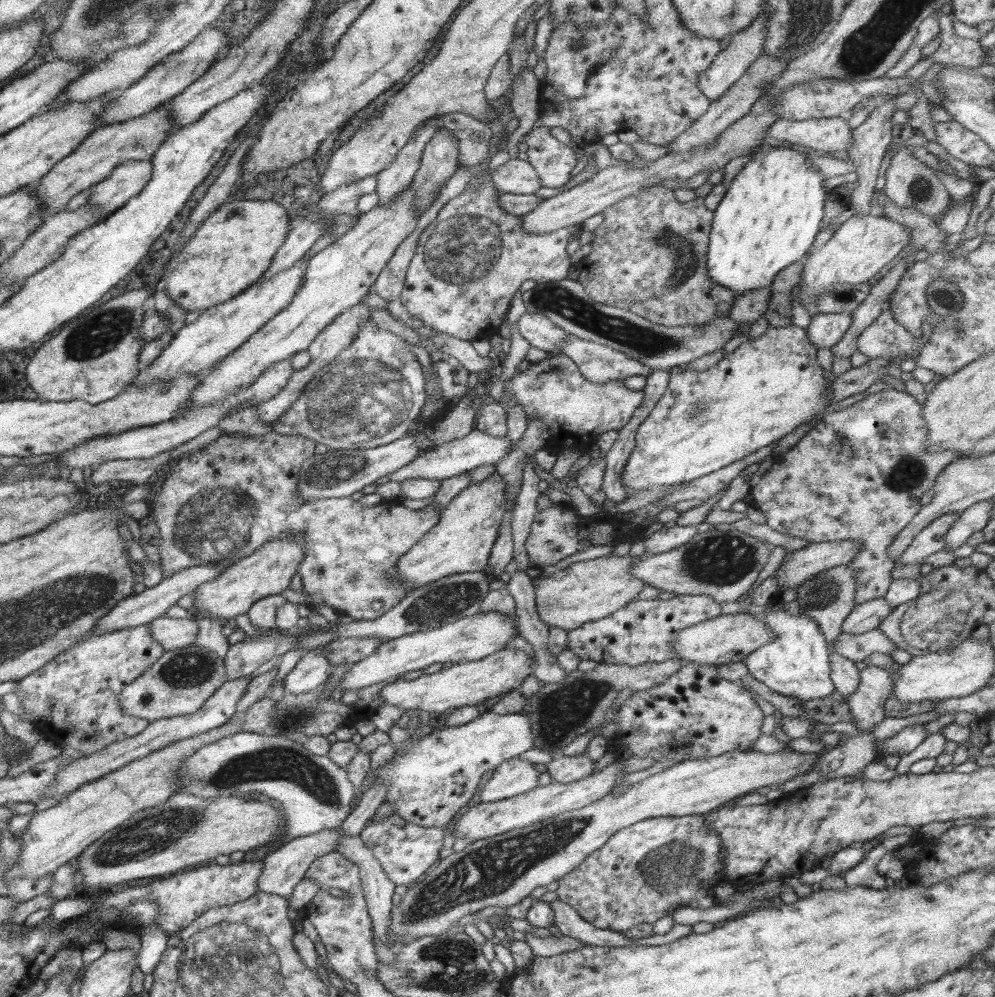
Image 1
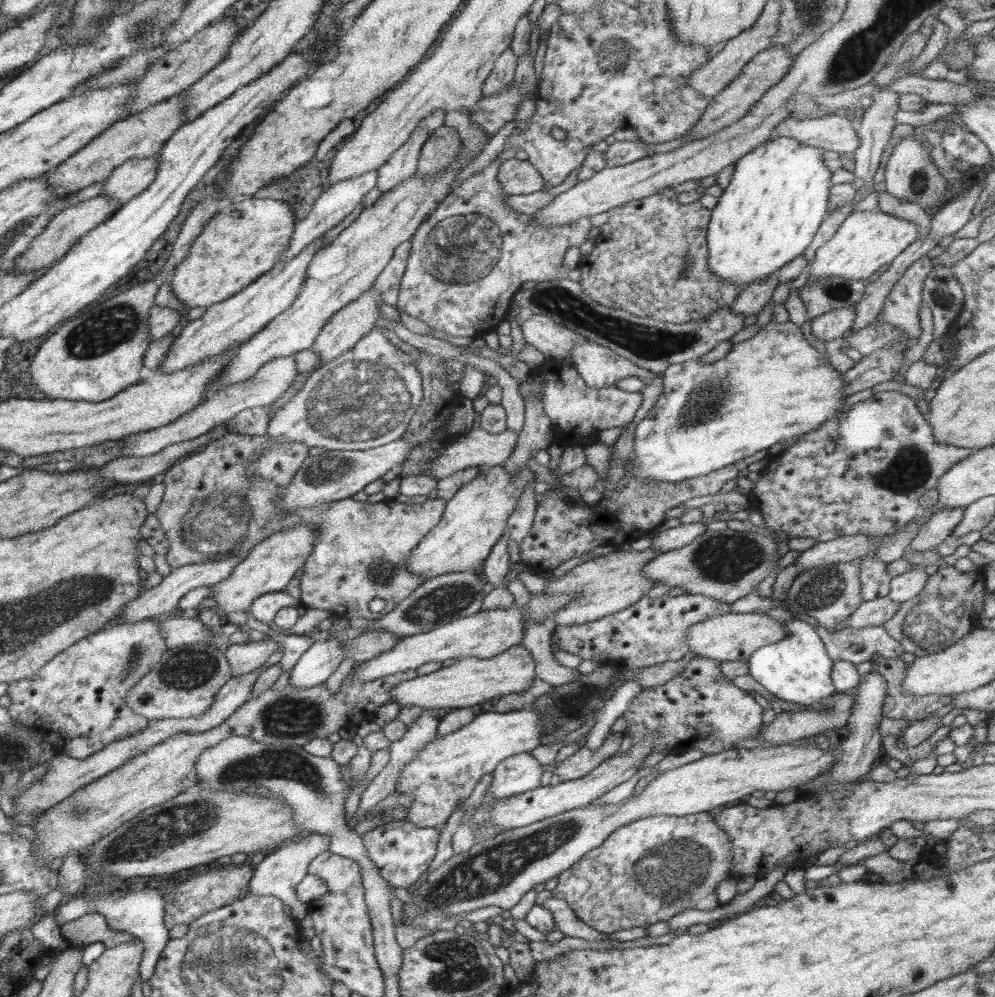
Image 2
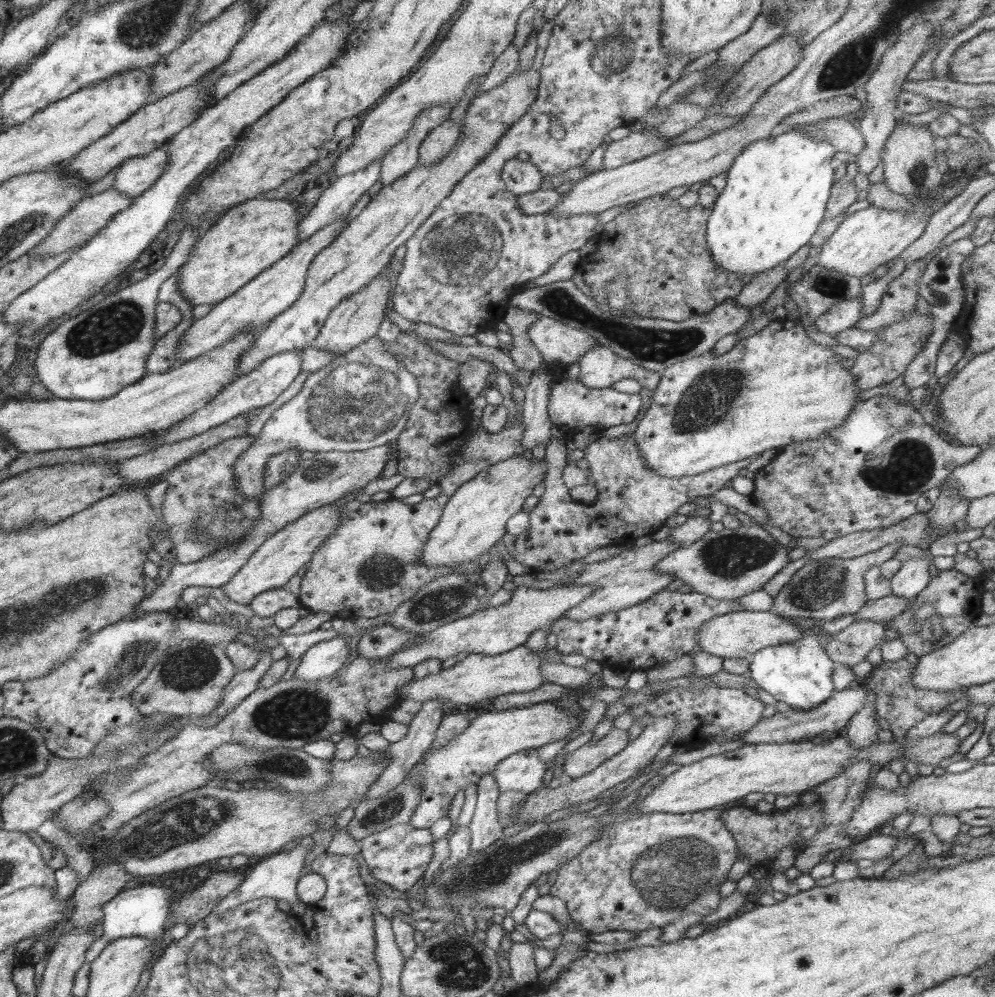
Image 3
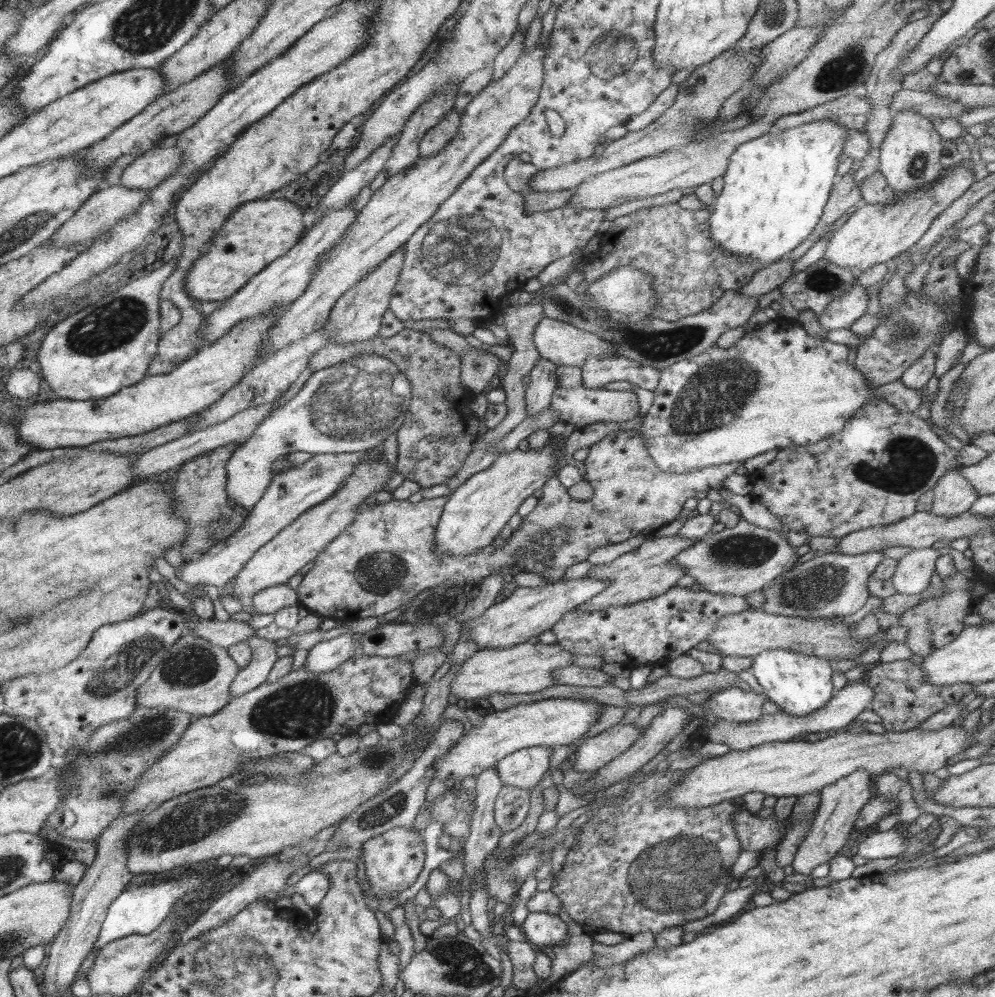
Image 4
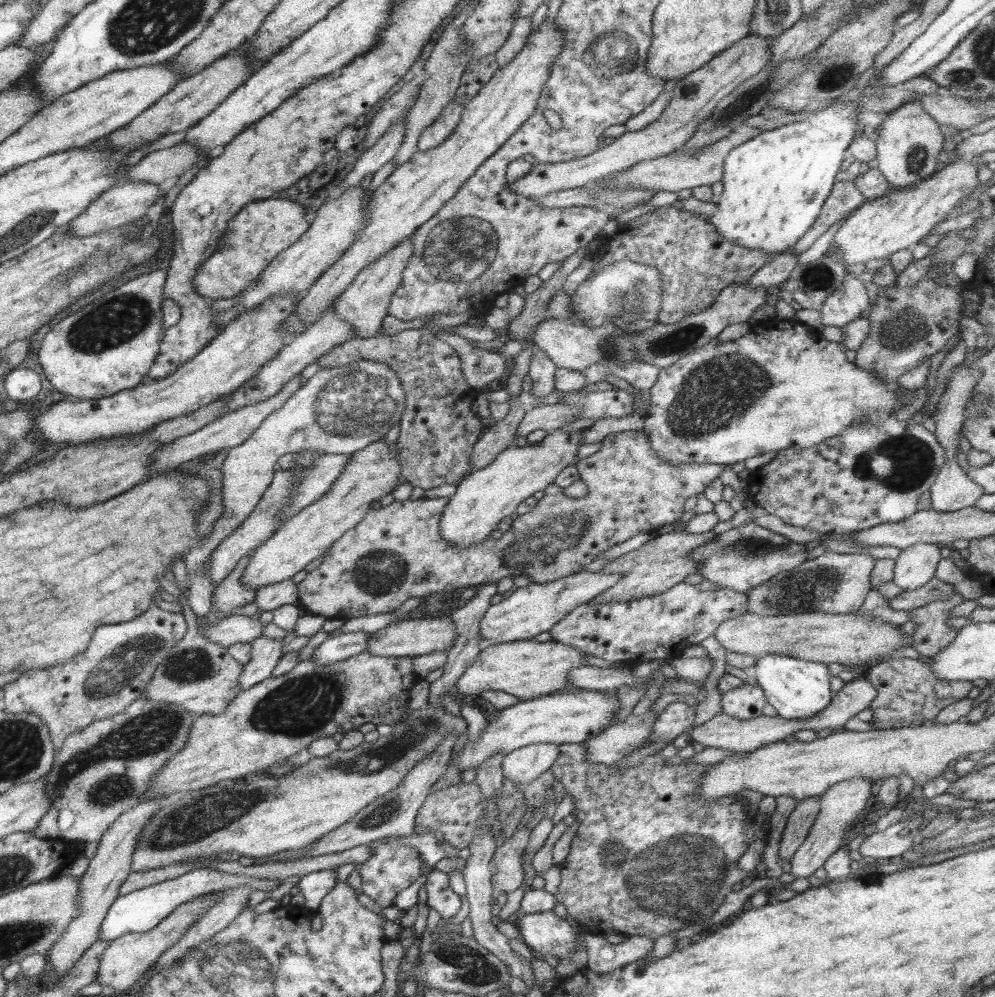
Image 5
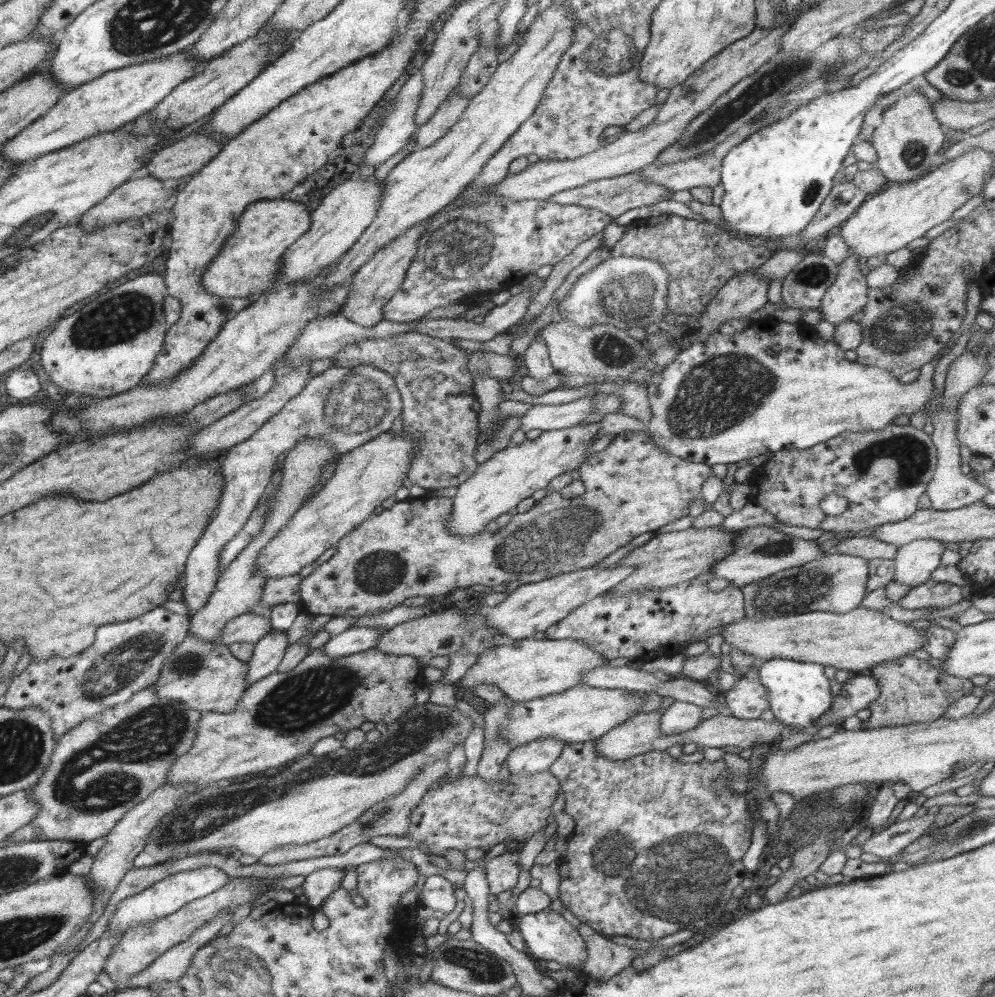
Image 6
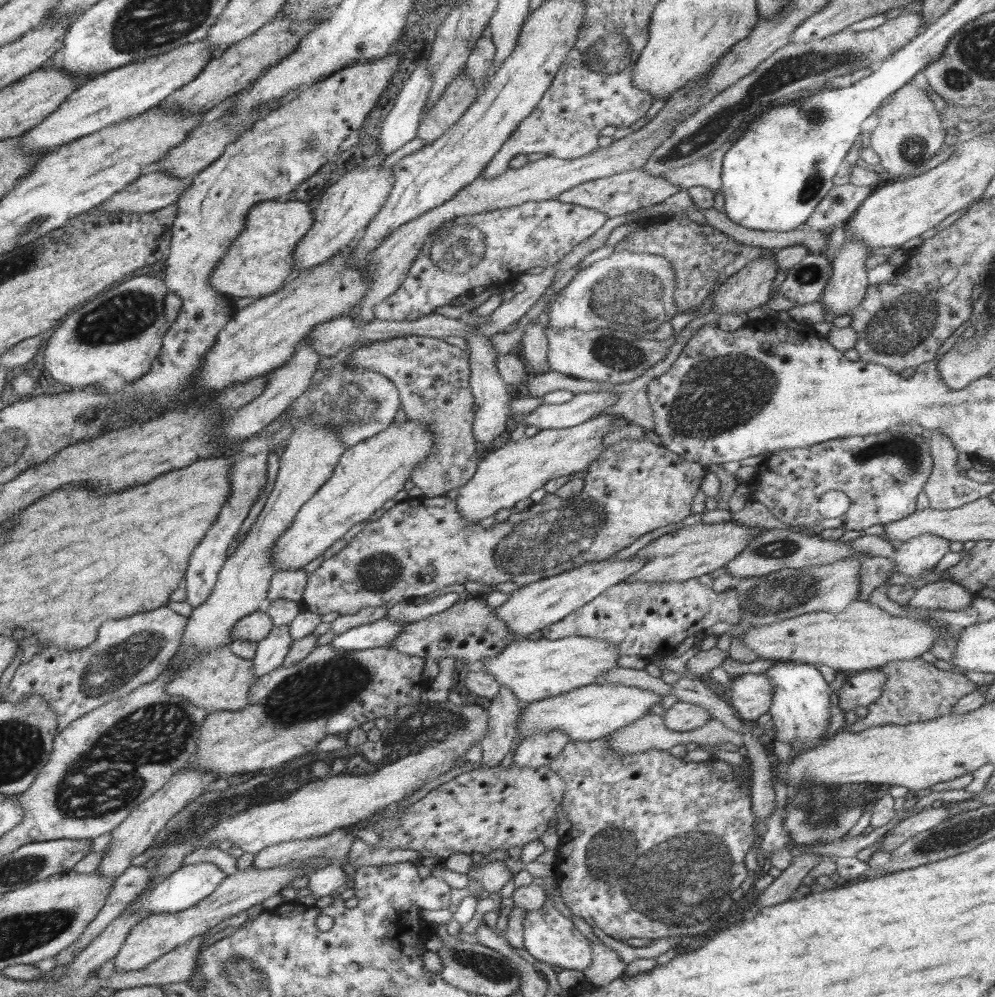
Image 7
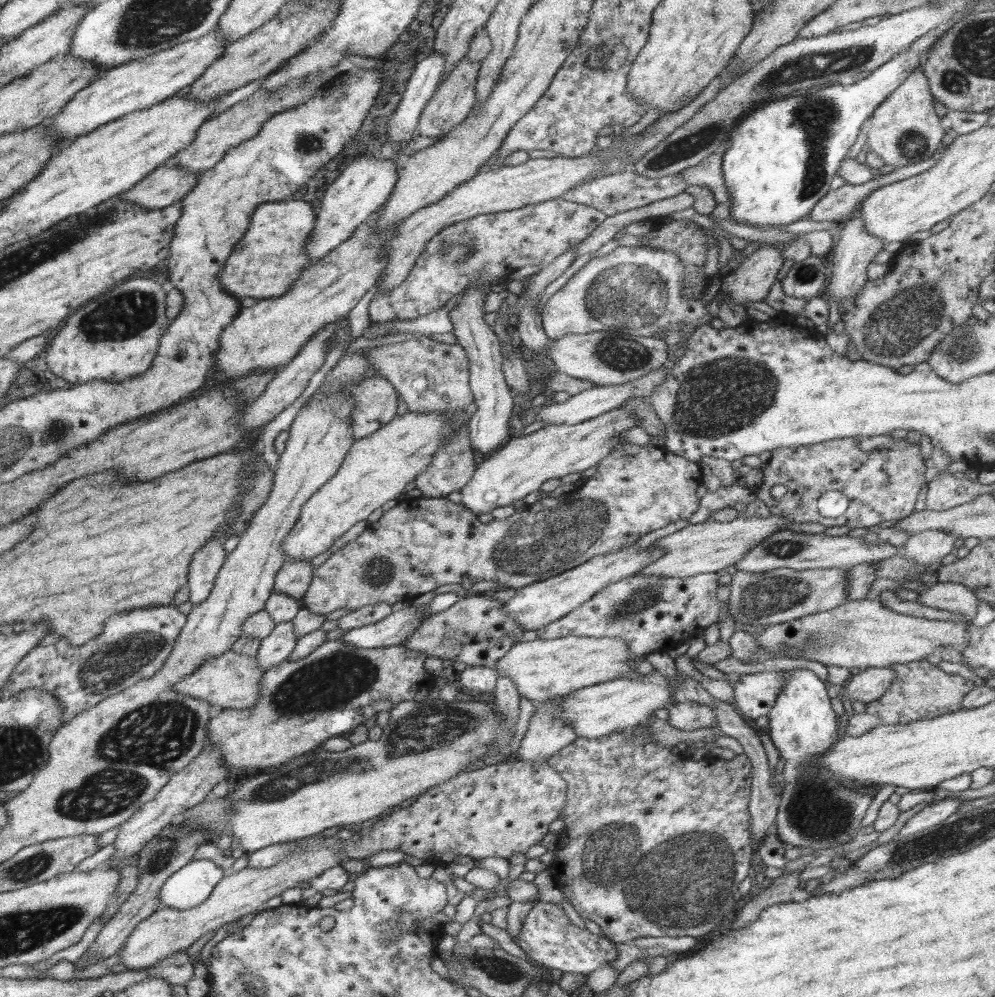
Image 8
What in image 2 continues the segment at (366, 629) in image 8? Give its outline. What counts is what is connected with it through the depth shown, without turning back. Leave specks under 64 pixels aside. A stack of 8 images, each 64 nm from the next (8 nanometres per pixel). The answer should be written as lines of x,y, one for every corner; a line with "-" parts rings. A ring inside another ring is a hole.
332,636
326,641
315,641
293,666
288,684
292,688
322,686
336,672
345,659
343,637

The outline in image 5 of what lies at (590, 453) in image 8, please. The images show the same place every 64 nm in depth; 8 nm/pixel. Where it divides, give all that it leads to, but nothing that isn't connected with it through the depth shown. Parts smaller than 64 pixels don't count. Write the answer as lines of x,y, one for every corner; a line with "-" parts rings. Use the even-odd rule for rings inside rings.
549,431
539,443
510,446
499,452
484,468
470,472
457,485
456,493
449,499
440,517
439,529
444,540
459,547
469,547
491,538
490,534
500,520
516,515
520,502
536,492
544,491
567,465
578,461
576,454
584,431

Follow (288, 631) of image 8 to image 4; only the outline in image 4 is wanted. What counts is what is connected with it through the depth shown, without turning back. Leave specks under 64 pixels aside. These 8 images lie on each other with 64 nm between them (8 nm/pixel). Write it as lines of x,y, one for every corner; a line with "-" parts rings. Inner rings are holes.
254,635
246,642
250,645
253,652
252,658
244,668
239,669
236,679
230,685
230,696
232,696
232,699
244,696
246,692
251,692
254,688
261,686
279,658
274,641

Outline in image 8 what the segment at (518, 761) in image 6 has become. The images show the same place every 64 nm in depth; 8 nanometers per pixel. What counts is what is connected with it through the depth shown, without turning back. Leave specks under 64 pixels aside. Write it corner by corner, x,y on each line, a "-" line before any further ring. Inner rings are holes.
562,697
536,704
536,714
518,750
518,761
548,762
577,738
566,722
554,718
558,701
562,701

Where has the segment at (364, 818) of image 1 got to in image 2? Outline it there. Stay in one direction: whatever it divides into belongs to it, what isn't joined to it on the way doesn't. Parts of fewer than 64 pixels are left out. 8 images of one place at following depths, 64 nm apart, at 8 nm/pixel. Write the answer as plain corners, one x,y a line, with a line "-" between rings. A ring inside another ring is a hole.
425,710
424,713
414,720
413,725
407,728
407,731
403,735
404,737
395,742
391,742
390,748
390,762
386,764
384,768
379,772
379,775
375,776
372,782
367,786
361,795
359,801
359,807
355,815
347,822
348,828
354,831
356,830
356,824
360,822
360,818
364,814
370,812
370,808
377,804
377,802
383,801
386,796
395,792
395,788
400,778
401,772
404,770
406,764
410,763
418,752
422,751
422,748
426,747
430,742
436,739
437,729
439,726
438,714
432,710
-
310,833
293,838
290,842
286,842
286,844
278,847
278,850
266,855
262,862
254,869
246,896
275,896
277,899
281,900
287,908
290,908
292,918
294,918
296,922
306,918
309,914
309,904
298,900
296,889
298,883
308,875
309,862
315,856
322,854
322,851
330,850
330,842
332,842
332,838
329,838
327,834

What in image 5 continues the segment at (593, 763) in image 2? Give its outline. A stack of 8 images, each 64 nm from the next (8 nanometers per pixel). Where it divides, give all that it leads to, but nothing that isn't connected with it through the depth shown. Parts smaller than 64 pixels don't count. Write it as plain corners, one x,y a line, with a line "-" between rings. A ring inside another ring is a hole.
656,714
630,715
624,722
612,724
604,731
588,738
586,757
589,763
615,765
646,744
656,723

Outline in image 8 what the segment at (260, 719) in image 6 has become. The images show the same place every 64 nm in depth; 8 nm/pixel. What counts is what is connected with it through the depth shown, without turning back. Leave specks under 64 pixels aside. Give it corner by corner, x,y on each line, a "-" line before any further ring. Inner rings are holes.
324,641
314,652
311,652
306,658
289,661
283,660
280,664
270,667
260,679
260,685
258,685
258,700
256,705
252,708
245,710
232,710
221,709
215,711
208,725
206,725
206,742
205,746
212,746
218,750
220,758
222,758
222,764
226,766
226,769
242,769
250,771
251,773
259,773
261,771
269,771
287,763
295,757
301,756
306,752
317,750
322,746
326,740
330,739
330,736
340,736
341,734
352,732
354,728
364,725
364,723
376,716
381,711
390,711
394,706
399,705
402,702
410,702
410,699
414,702
420,702
426,700
429,697
430,690
435,686
436,677
433,677
426,669
424,669
424,660
427,656
418,651
413,651
411,648
404,645
398,645
393,647
384,648
358,648
344,641

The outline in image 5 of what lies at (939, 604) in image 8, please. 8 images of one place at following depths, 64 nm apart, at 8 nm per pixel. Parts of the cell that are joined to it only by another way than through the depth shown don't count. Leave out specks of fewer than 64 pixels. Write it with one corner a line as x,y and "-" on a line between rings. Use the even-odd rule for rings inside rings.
934,577
916,590
902,591
900,595
890,598
889,604
896,611
910,611
916,608
922,608
936,600
946,600
954,593
954,587
950,583

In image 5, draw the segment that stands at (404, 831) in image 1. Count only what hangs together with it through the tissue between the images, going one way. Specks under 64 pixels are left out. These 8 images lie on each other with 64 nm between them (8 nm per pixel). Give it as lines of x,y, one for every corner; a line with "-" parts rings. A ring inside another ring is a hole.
393,834
392,836
386,836
386,838
388,838
386,843
378,840
372,842
373,855
362,863
359,870
363,880
363,893
372,898
382,908
390,908
394,905
396,895
402,890
406,890
407,886
419,877
422,860
418,850
397,843
397,840
402,836

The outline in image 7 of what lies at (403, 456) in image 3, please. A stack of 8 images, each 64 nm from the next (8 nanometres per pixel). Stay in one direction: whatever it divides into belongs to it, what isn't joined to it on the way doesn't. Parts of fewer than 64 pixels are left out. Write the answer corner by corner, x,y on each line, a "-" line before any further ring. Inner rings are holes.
407,335
404,337
397,337
388,339
386,341
376,341
376,342
368,342
367,344
361,344
360,348
352,351
350,353
350,359
345,362
346,366
350,366
350,368
367,368
368,370
373,370
374,372
379,372
382,376
385,376
388,380
391,380
394,383
394,386
398,389
399,399
401,400
402,408
404,408
404,412
406,414
406,418
411,421
416,421
417,423
424,423
427,427
431,428
433,432
434,444
431,448
429,456
426,457
424,462
421,462
411,474
410,479
416,485
416,487
420,488
424,497
436,497
442,496
448,493
448,491
458,489
464,484
468,483
474,476
474,473
477,469
477,464
479,463
479,455
480,450
476,439
473,435
472,423
475,419
475,400
471,393
471,388
469,385
469,378
471,375
471,368
469,367
469,355
466,351
460,350
458,346
452,346
452,344
447,344
442,339
431,338
426,336
419,335

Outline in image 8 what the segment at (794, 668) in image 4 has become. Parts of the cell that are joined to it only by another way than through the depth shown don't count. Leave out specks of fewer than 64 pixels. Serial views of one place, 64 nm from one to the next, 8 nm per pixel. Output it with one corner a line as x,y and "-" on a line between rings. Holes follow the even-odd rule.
808,669
782,672
784,689
778,693
776,703
767,715
770,738
780,757
786,761
780,776
783,789
779,794
773,829
788,847
833,850
857,835
872,798
853,791
846,782
839,781
830,771
818,768
816,764
814,757
830,751
839,738
837,715
831,708
825,682

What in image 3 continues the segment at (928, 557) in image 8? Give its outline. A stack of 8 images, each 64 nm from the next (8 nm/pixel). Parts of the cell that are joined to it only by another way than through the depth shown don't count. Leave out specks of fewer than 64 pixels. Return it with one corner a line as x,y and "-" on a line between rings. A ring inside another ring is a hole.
924,555
902,561
901,569
891,578
892,595
903,599
918,596
931,581
928,573
931,563

